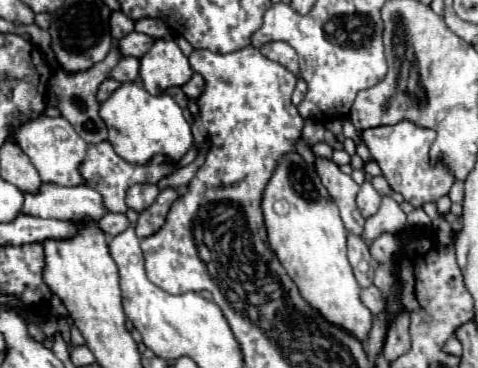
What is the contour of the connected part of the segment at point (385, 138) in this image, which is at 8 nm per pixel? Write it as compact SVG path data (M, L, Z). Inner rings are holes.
M401 121L389 127L373 127L363 131L363 141L371 151L371 157L379 163L383 177L389 181L391 189L401 193L405 201L415 207L423 203L437 203L443 195L449 193L453 185L453 175L443 165L429 165L429 147L435 139L433 129L423 129L413 125L411 121Z

